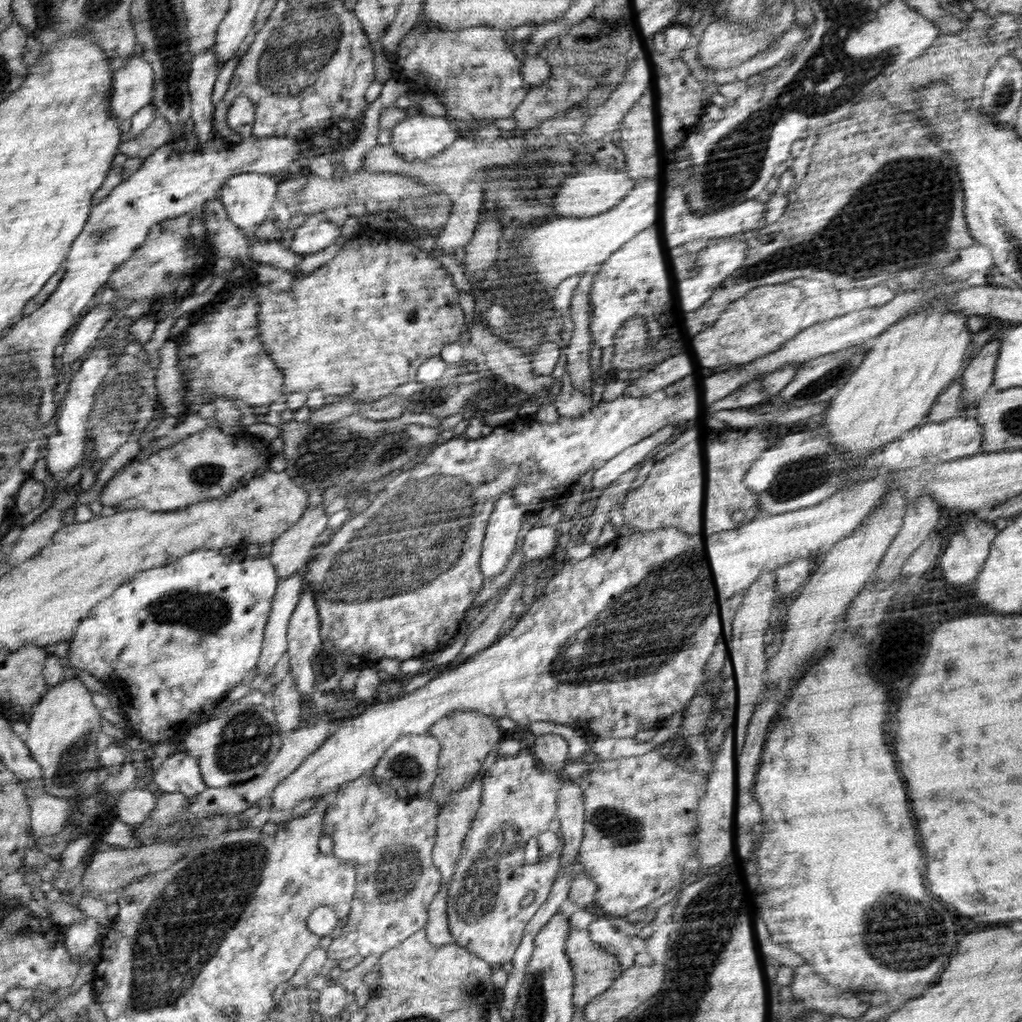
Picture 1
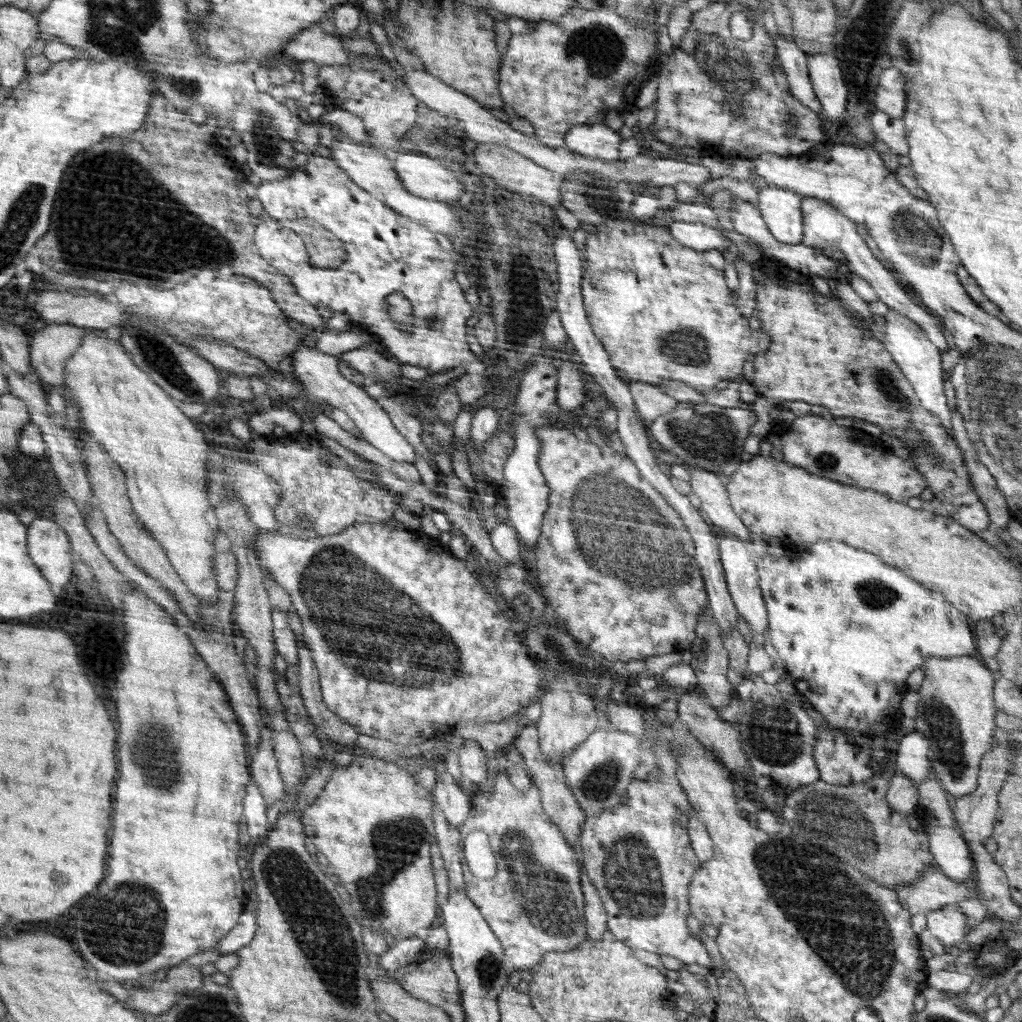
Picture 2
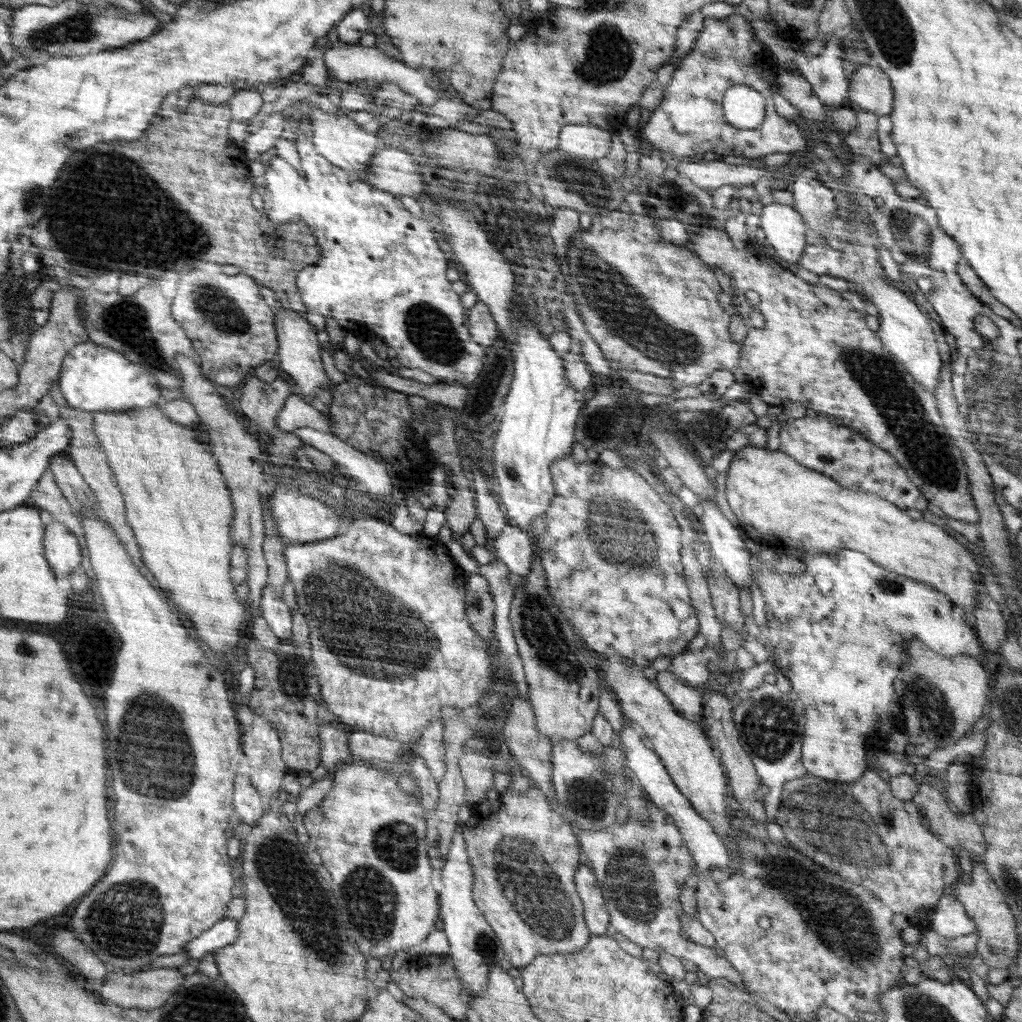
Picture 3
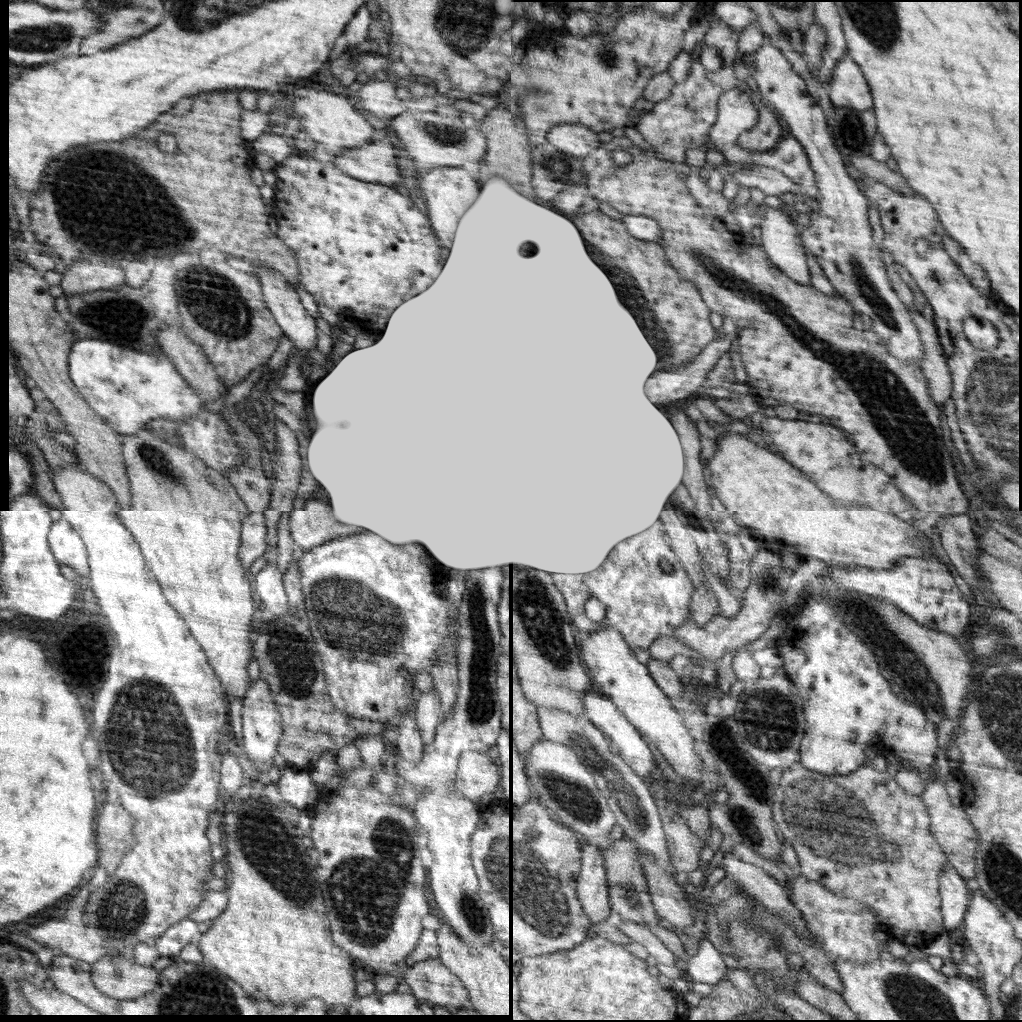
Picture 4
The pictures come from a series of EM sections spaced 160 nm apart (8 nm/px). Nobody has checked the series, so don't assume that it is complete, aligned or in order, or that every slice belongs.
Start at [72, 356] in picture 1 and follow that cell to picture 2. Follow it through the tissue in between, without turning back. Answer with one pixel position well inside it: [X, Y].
[824, 226]

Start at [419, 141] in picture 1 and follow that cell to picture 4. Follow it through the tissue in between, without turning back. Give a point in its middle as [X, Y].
[576, 140]

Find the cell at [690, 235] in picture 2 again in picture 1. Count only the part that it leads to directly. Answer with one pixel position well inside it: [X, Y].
[317, 233]

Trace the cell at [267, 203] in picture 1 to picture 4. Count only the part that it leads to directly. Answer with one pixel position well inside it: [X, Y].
[781, 241]

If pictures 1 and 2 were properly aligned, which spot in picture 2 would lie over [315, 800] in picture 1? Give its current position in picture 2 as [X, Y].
[717, 798]

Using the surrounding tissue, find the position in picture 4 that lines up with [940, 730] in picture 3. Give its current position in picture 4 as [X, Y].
[941, 727]

